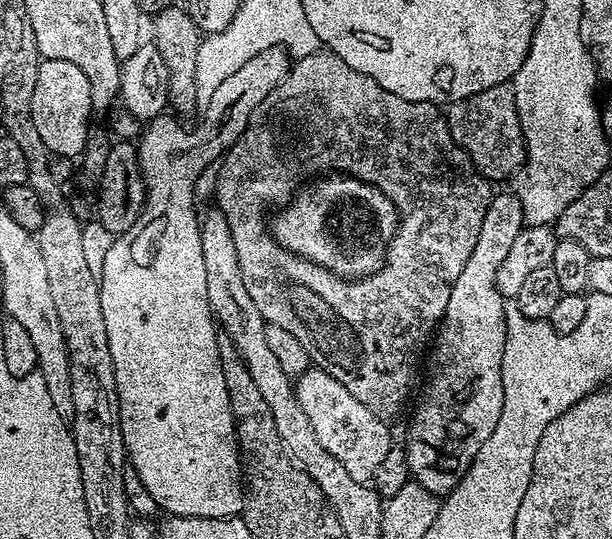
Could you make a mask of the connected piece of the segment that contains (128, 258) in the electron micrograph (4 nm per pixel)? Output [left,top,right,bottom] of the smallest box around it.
[99,46,290,518]

